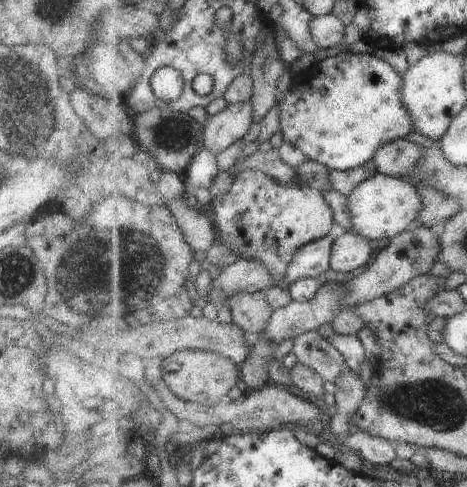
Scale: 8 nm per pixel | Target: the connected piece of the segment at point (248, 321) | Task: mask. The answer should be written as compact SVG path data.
M239 291L231 297L235 321L247 333L262 333L269 326L270 317L276 310L272 309L270 300L264 292Z

